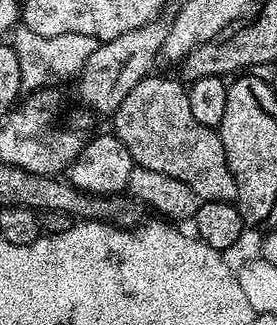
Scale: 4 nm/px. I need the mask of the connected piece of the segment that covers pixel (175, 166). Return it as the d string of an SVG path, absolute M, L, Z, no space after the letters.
M150 75L135 83L134 89L127 94L127 99L119 103L119 107L111 114L112 136L119 138L123 147L127 147L134 166L147 171L159 171L163 175L171 175L171 179L179 179L179 183L187 183L187 187L191 187L191 191L195 191L195 195L202 201L236 202L235 179L223 151L220 132L198 123L191 111L189 90L176 76L157 76Z

